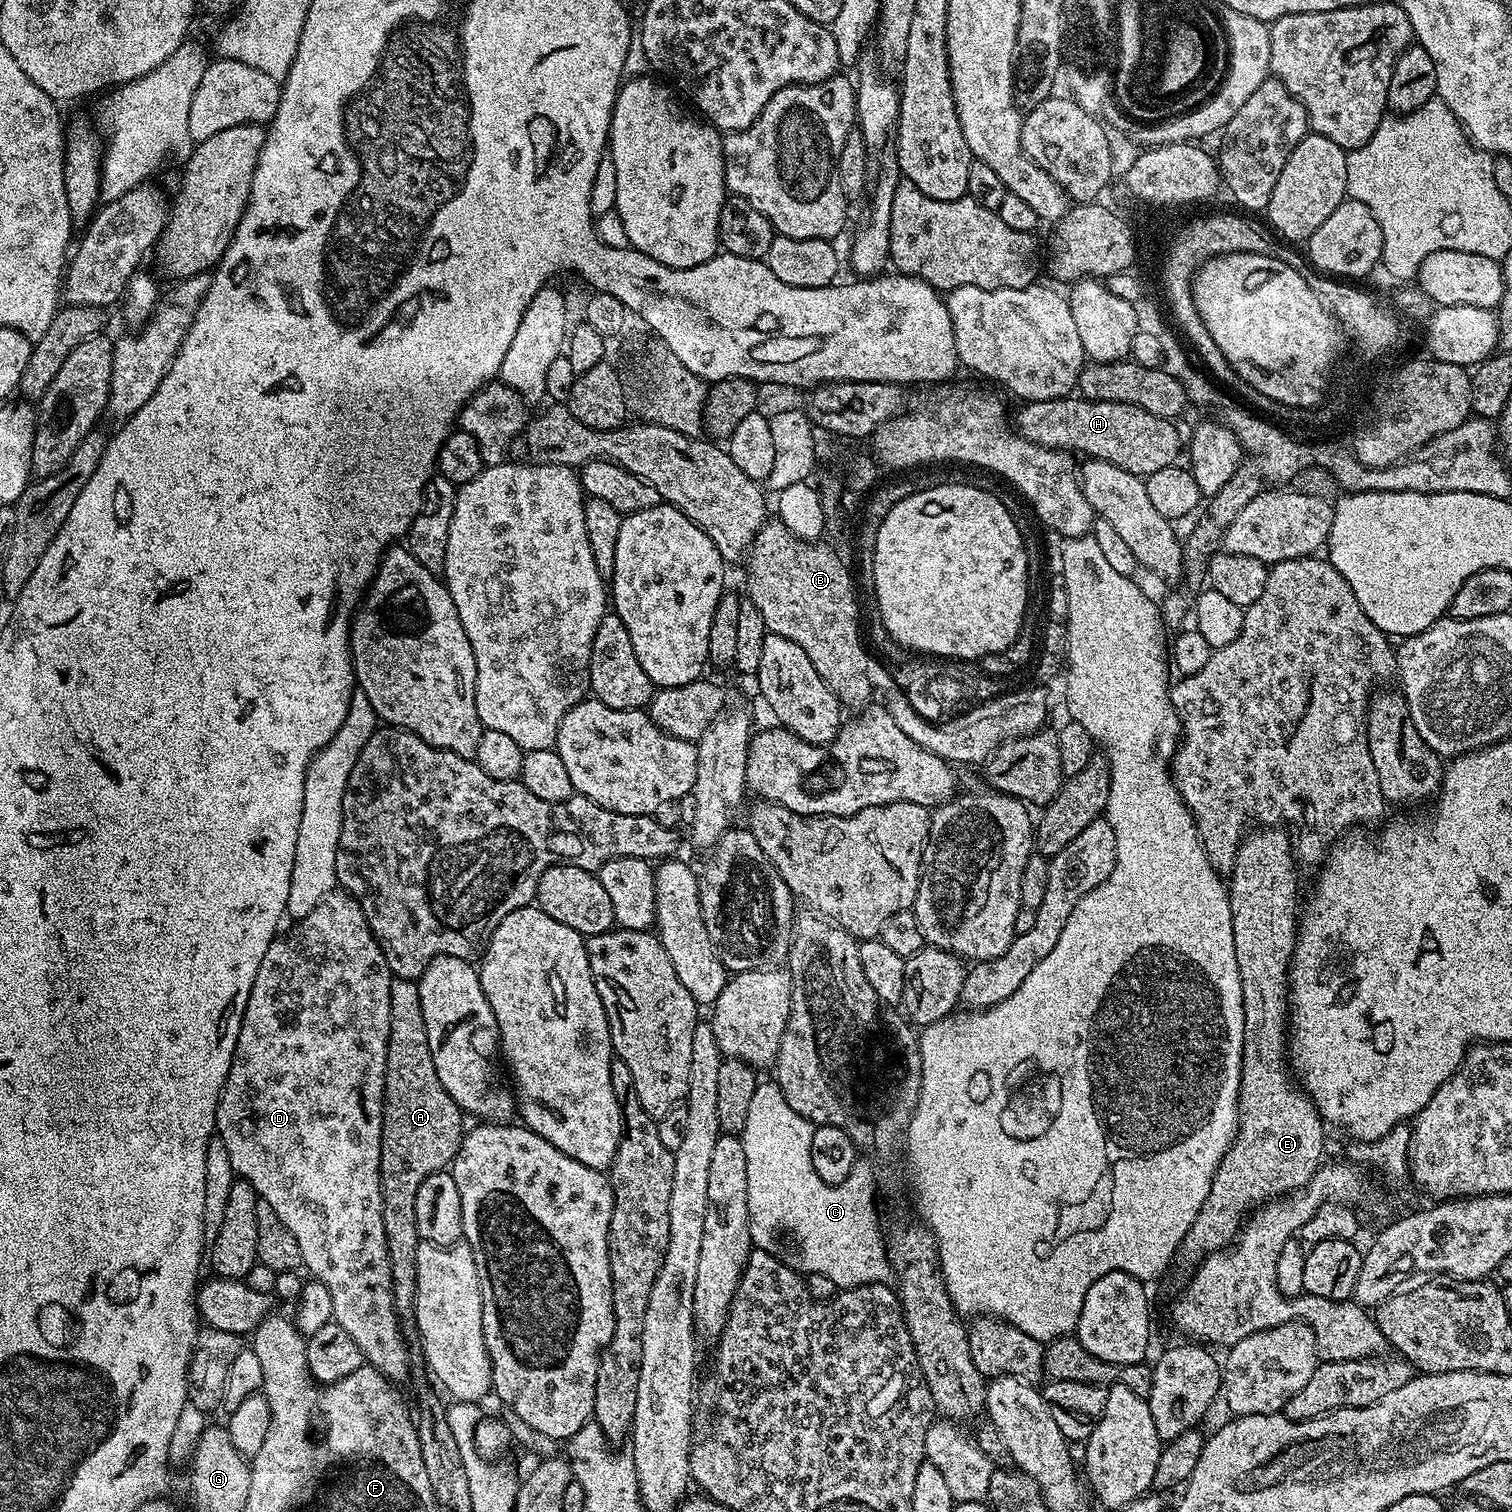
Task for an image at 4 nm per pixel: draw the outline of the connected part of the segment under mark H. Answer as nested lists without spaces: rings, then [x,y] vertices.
[[[1065,398],[1033,400],[1023,407],[1014,416],[1015,427],[1021,436],[1042,448],[1054,448],[1069,454],[1081,452],[1081,457],[1105,460],[1141,478],[1177,463],[1182,456],[1182,440],[1180,444],[1177,425],[1133,404]]]

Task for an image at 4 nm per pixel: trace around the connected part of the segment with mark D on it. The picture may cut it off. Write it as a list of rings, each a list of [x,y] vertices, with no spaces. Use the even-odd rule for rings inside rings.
[[[343,890],[333,891],[324,897],[320,904],[314,906],[310,914],[297,919],[292,924],[292,933],[283,940],[277,938],[266,950],[262,958],[262,966],[258,966],[258,974],[254,978],[254,986],[250,990],[250,998],[246,1002],[246,1010],[242,1018],[242,1026],[238,1030],[238,1042],[234,1046],[234,1058],[230,1062],[228,1077],[220,1092],[220,1101],[216,1107],[215,1135],[226,1142],[226,1154],[230,1154],[230,1166],[239,1179],[250,1182],[254,1186],[259,1199],[270,1202],[274,1206],[274,1214],[282,1218],[282,1226],[294,1234],[294,1242],[298,1242],[300,1259],[303,1267],[312,1271],[311,1275],[326,1290],[330,1290],[330,1299],[334,1301],[333,1321],[358,1346],[361,1355],[371,1367],[378,1369],[389,1381],[408,1380],[410,1363],[408,1364],[408,1348],[400,1337],[402,1321],[396,1314],[394,1294],[392,1293],[392,1271],[386,1246],[386,1230],[382,1226],[382,1190],[380,1189],[380,1147],[382,1146],[382,1126],[384,1125],[384,1075],[386,1074],[386,1054],[390,1038],[390,986],[393,974],[386,958],[380,949],[380,942],[370,930],[355,898]]]

